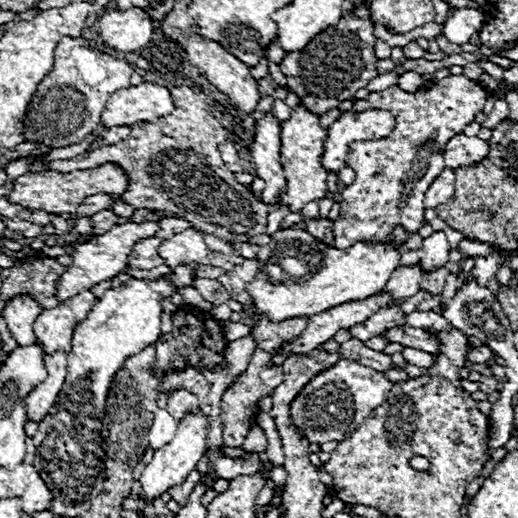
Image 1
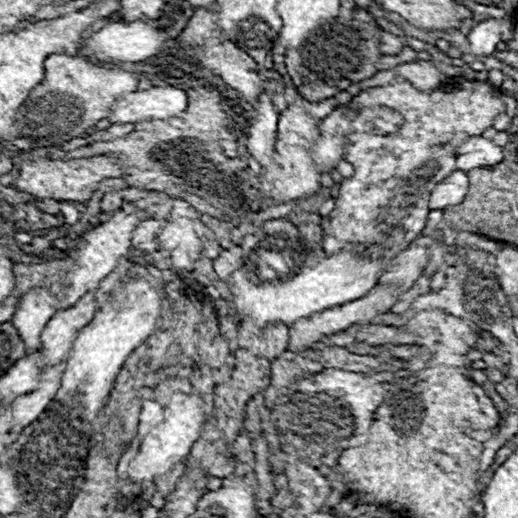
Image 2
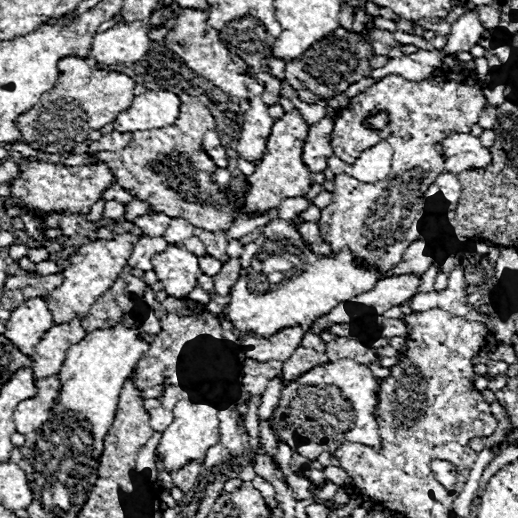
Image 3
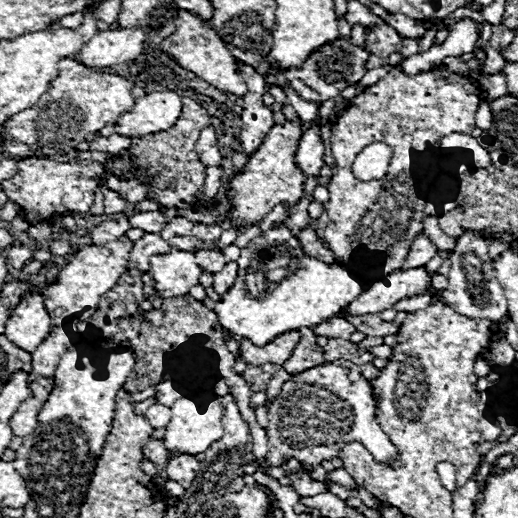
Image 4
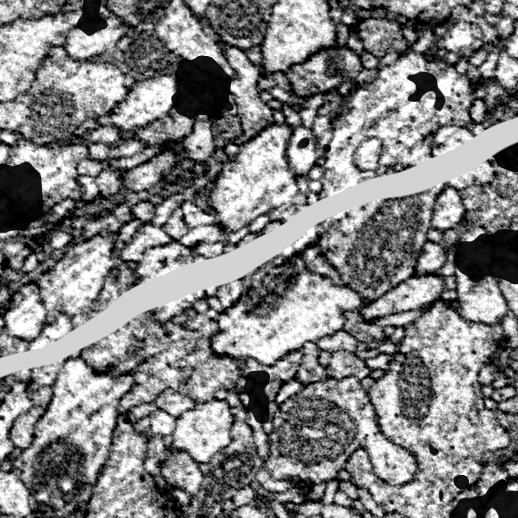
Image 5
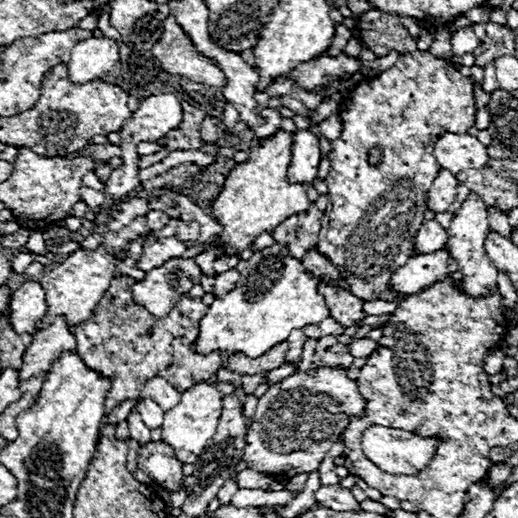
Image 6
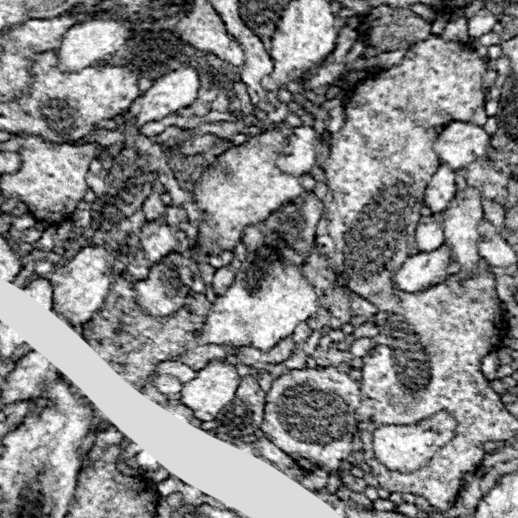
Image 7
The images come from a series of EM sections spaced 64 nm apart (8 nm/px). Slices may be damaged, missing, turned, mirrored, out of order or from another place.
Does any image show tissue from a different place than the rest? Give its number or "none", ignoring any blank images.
none

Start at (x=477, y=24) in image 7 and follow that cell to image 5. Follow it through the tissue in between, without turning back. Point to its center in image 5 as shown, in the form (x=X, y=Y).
(x=458, y=39)

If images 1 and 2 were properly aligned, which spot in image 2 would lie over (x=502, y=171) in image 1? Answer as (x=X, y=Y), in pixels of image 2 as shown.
(x=517, y=175)

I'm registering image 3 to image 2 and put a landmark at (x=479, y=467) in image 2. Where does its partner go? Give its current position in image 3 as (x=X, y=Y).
(x=471, y=476)

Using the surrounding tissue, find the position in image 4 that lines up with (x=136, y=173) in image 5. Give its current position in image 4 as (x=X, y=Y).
(x=140, y=182)

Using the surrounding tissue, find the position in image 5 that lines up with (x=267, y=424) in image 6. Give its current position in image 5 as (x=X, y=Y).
(x=283, y=435)

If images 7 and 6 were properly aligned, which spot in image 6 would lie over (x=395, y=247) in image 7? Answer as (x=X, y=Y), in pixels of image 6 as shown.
(x=398, y=249)

